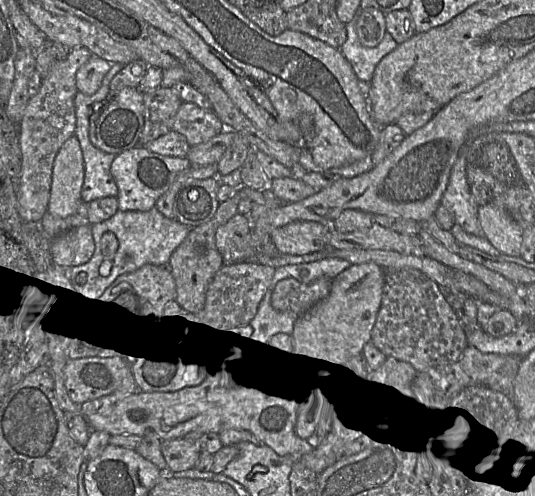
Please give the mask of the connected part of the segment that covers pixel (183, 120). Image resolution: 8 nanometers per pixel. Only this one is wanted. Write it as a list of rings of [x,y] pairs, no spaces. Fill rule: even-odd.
[[[191,102],[181,104],[172,127],[172,131],[182,134],[190,146],[204,143],[224,129],[224,124],[212,109],[203,109]]]

